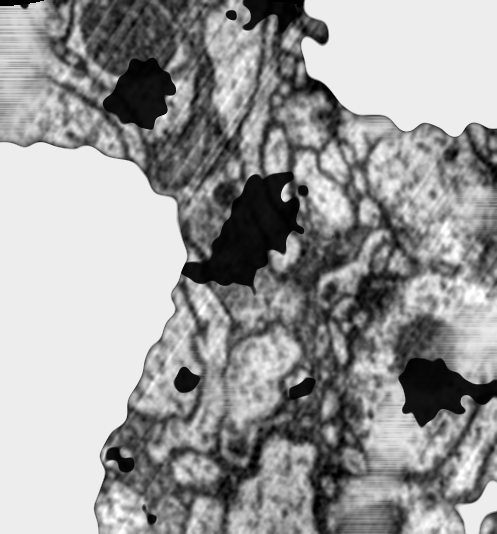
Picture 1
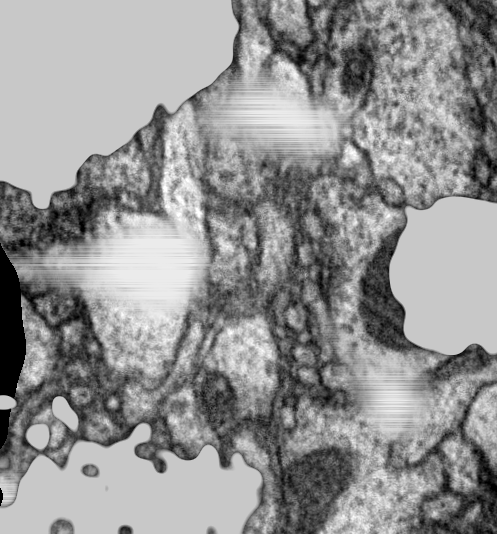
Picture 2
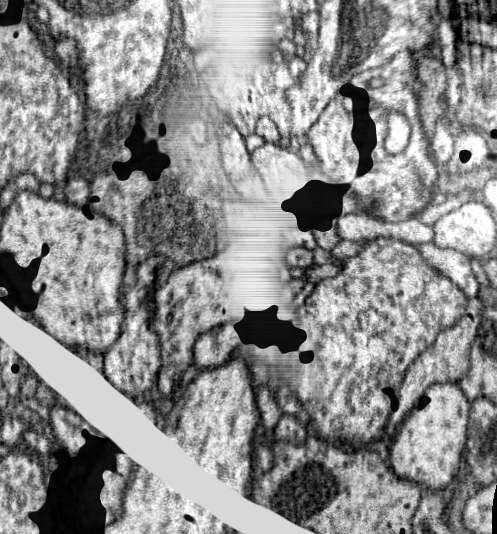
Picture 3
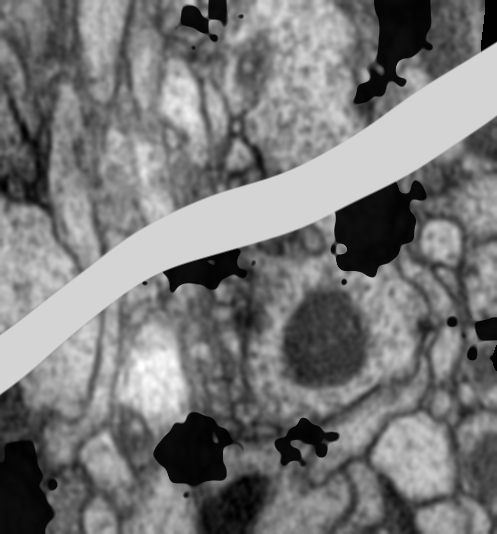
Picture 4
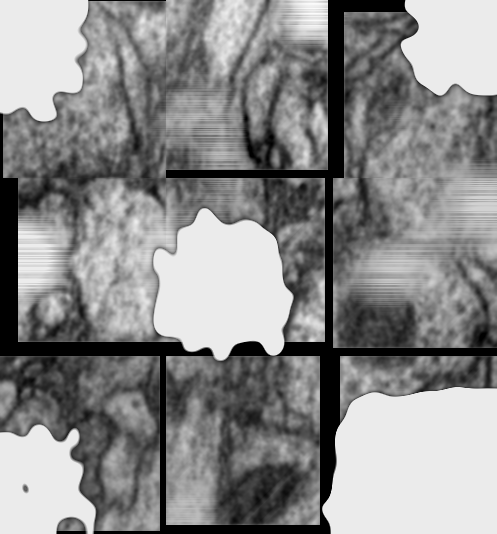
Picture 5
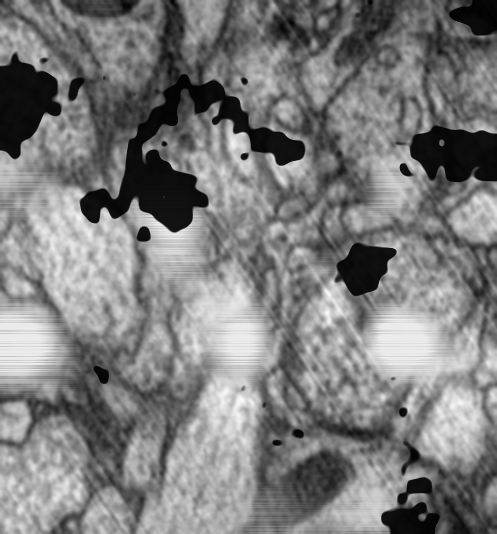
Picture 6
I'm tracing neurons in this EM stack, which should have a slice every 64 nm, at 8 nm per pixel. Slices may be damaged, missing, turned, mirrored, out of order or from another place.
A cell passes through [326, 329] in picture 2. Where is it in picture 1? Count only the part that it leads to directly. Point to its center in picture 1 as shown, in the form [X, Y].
[340, 342]

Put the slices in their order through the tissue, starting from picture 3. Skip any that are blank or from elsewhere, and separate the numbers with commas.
3, 6, 1, 5, 4, 2

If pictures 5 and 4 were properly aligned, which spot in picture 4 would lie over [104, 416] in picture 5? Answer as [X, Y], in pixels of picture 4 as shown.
[77, 467]

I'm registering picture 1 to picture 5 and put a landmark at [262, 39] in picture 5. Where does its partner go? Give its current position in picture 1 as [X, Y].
[264, 91]

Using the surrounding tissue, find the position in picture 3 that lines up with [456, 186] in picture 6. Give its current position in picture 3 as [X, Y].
[447, 196]

